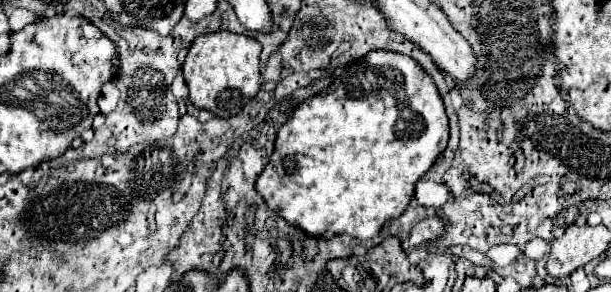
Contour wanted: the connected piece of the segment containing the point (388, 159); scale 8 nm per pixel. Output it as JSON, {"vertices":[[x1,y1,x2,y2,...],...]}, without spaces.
{"vertices":[[371,51,367,53,363,59,357,59,349,65,345,65,339,75,335,77,335,81,327,87,325,93,319,93,307,101,303,101,293,117,277,131,277,139,275,139,275,151,269,159,269,163,265,165,263,173,257,179,257,191,261,193,261,197,265,199,265,203,269,205,269,209,277,211,287,223,301,227,305,233,309,233,311,237,323,237,329,239,331,235,341,235,347,233,355,239,373,239,379,235,381,227,385,221,397,219,409,205,413,193,415,193,415,183,433,167,435,159,445,151,447,147,447,139,449,139,449,119,445,115,445,107,443,107,443,99,439,95,439,89,433,81,431,75,427,75,423,71,421,65,417,65,415,59,411,59,409,55,403,53,395,53,395,51]]}

